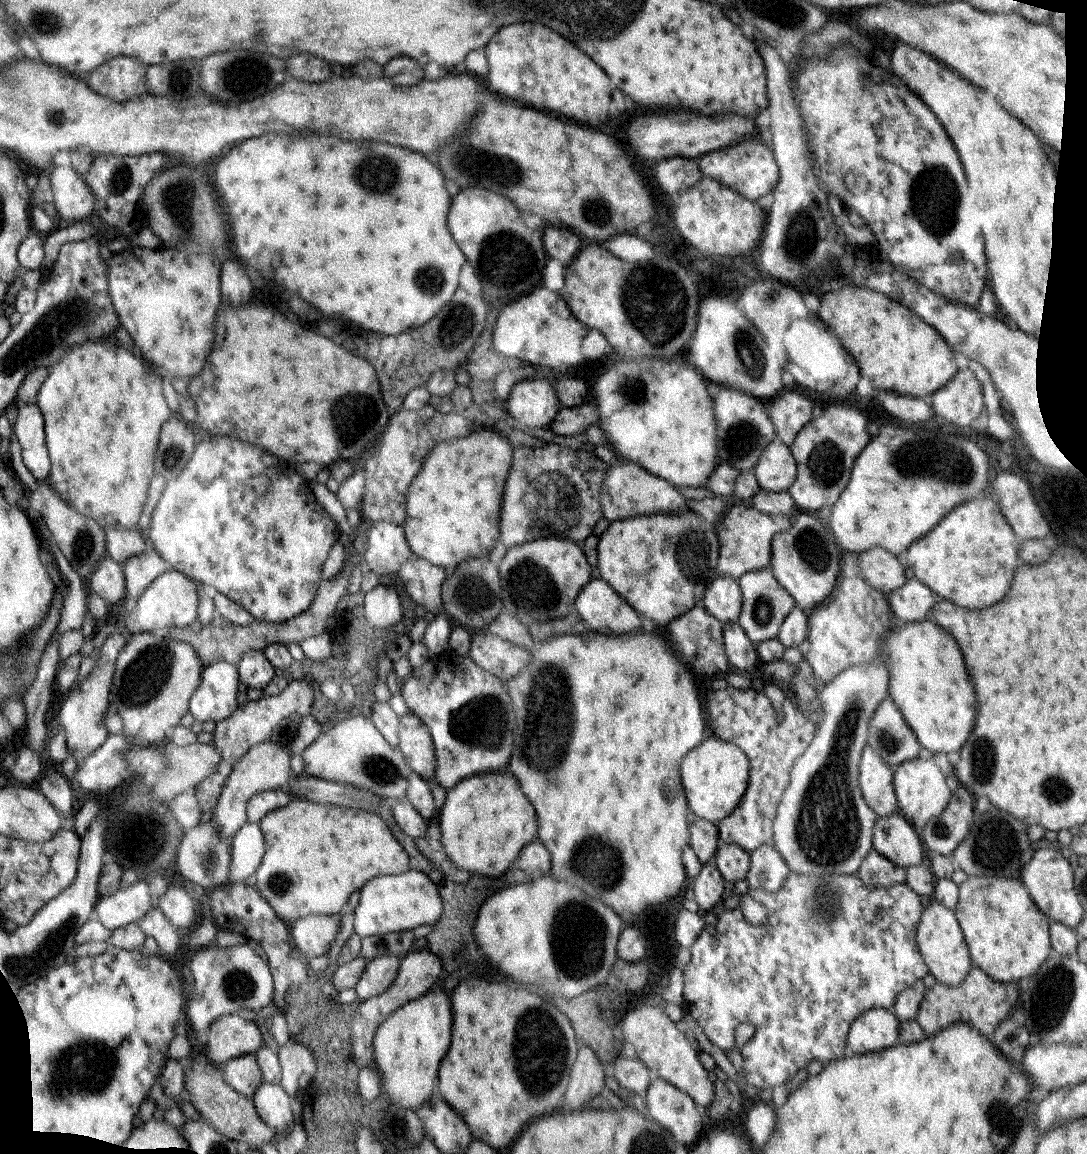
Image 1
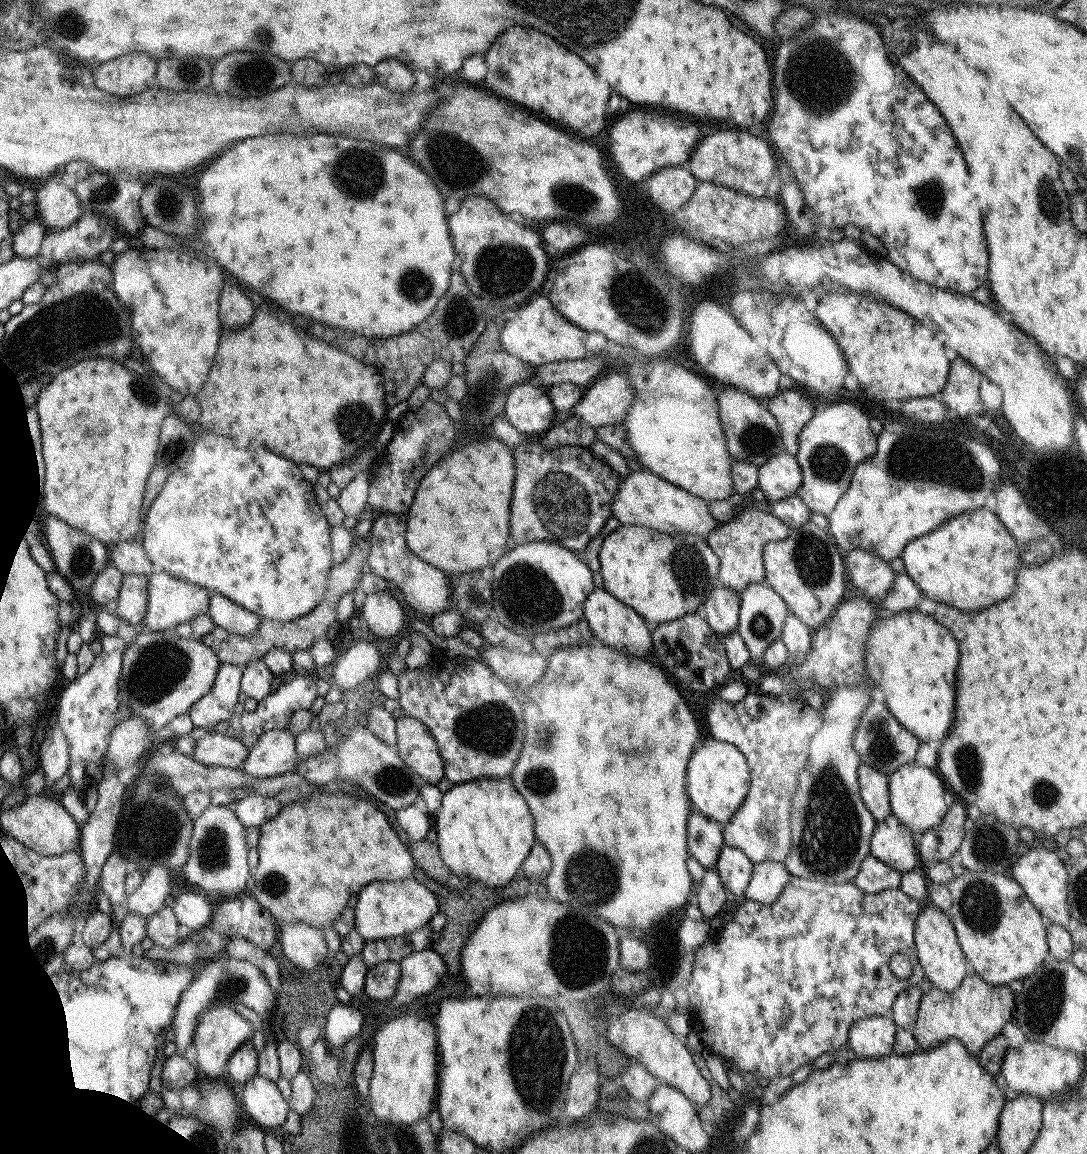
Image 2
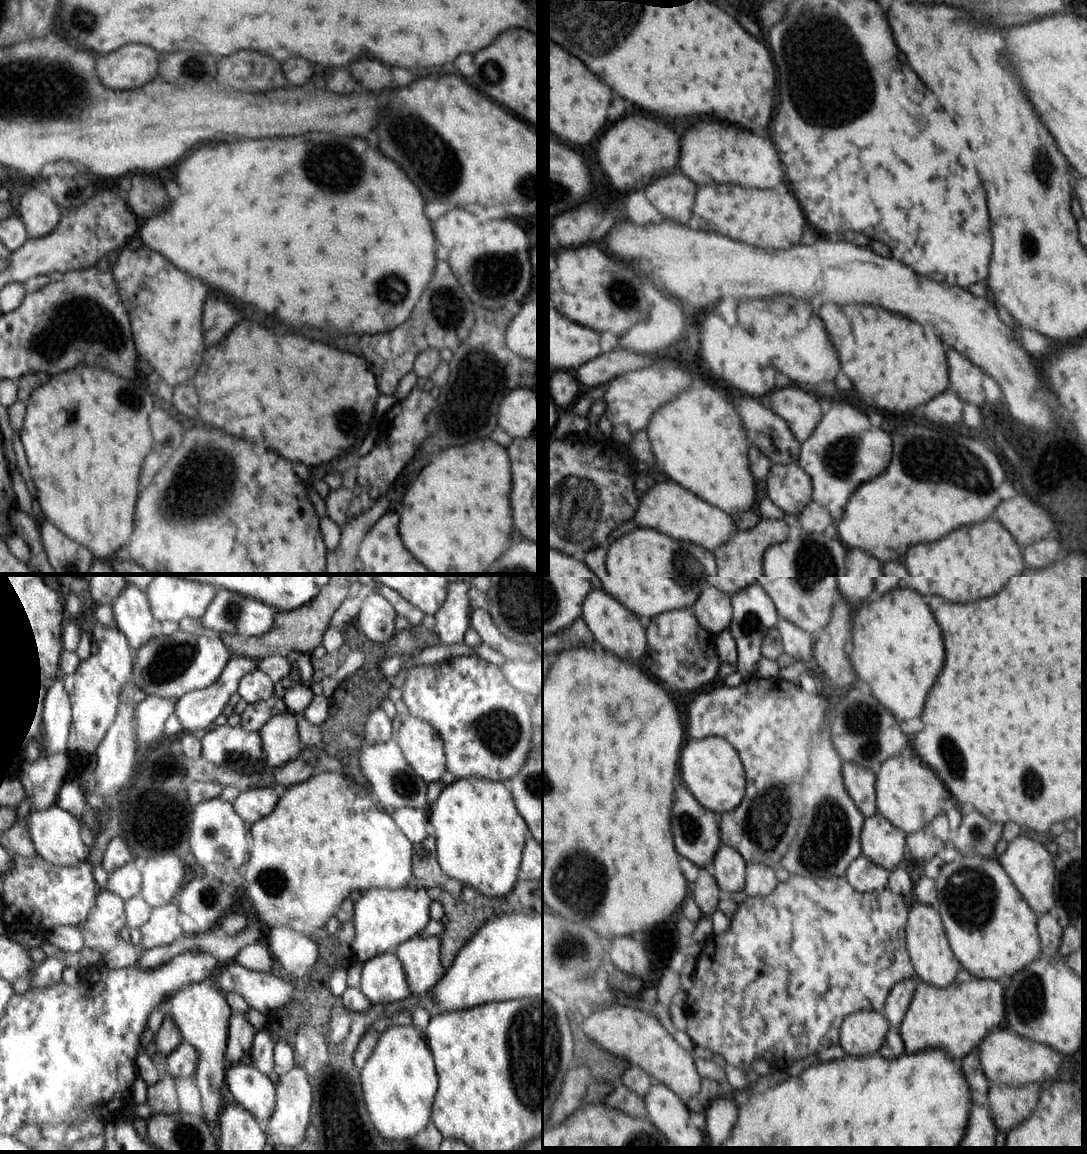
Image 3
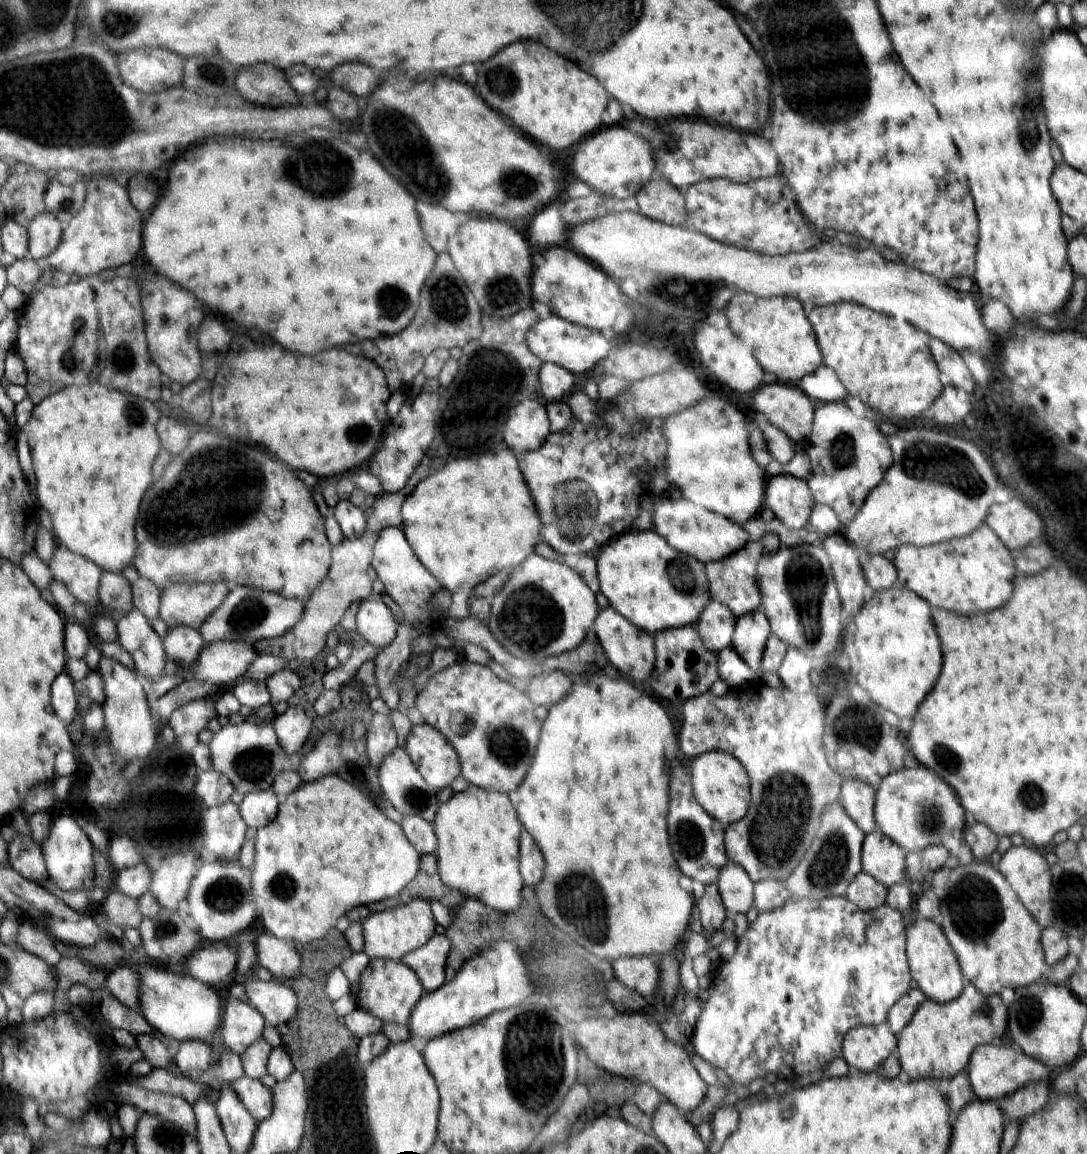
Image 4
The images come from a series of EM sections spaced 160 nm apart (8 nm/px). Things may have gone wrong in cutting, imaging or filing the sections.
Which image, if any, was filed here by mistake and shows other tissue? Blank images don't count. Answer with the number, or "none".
none

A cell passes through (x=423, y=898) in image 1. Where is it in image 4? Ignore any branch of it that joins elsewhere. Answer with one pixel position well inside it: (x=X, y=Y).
(x=390, y=936)

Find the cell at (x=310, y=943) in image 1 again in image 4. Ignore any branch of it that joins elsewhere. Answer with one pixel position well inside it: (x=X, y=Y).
(x=282, y=958)

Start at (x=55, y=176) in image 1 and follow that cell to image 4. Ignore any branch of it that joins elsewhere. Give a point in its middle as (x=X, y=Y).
(x=45, y=234)

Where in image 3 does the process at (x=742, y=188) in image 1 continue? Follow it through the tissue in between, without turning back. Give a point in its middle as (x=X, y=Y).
(x=713, y=154)

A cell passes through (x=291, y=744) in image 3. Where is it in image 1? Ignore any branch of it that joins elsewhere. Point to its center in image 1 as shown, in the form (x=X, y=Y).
(x=266, y=767)

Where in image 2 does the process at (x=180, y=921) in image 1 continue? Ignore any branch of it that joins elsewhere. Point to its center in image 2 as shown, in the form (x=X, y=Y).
(x=193, y=910)

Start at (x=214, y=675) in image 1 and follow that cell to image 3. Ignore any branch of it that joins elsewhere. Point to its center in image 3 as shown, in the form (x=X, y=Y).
(x=198, y=710)

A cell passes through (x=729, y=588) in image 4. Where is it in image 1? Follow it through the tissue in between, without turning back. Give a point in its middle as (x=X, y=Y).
(x=746, y=538)

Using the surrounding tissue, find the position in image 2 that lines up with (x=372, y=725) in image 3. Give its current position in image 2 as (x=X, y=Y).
(x=375, y=730)

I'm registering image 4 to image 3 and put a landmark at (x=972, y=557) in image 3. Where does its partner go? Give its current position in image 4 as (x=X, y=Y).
(x=966, y=557)

